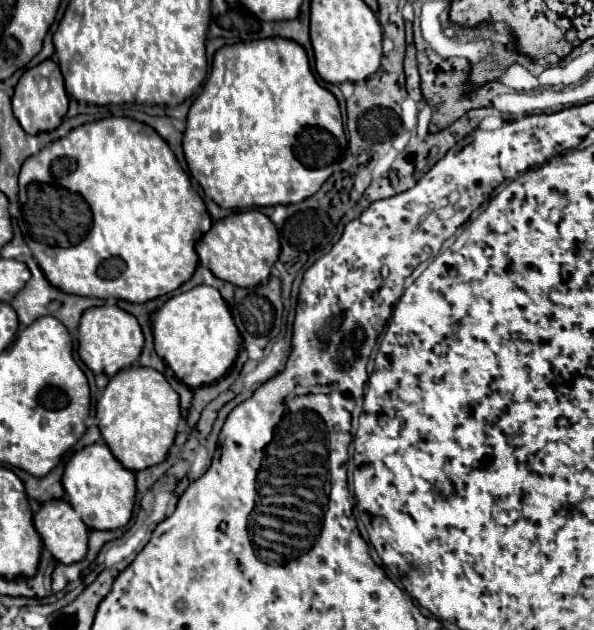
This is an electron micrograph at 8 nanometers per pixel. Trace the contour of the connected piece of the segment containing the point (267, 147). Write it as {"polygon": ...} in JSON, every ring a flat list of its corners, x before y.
{"polygon":[[281,37,225,45,215,53,203,93,189,109,183,137,189,173,199,181,205,195,225,209,301,203,331,177,345,147,337,99,317,83,305,49]]}

